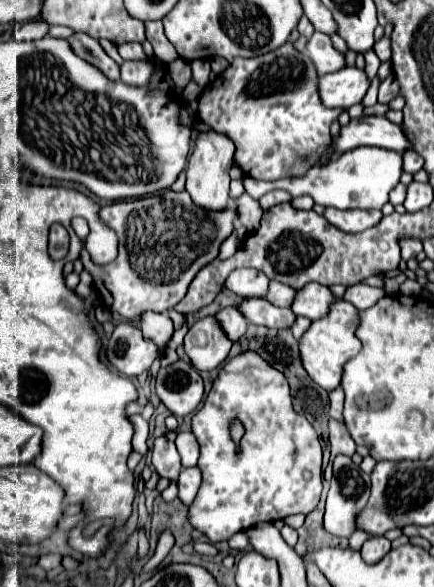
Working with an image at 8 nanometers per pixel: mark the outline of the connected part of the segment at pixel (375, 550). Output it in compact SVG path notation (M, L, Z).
M370 537L364 545L362 545L362 559L366 563L376 563L380 561L386 553L390 551L390 541L386 537Z

